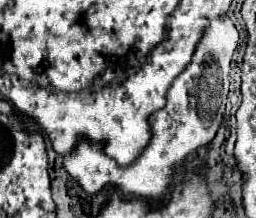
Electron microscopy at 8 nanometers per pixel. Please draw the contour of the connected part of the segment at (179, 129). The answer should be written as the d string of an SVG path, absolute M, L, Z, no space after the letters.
M228 16L212 18L196 46L190 64L186 66L186 70L182 70L182 74L178 74L178 78L166 92L166 106L150 116L152 138L142 154L130 166L120 166L114 158L104 154L102 144L82 140L70 154L64 156L64 168L68 170L68 174L76 178L88 194L94 194L104 186L116 186L124 194L140 198L160 198L170 184L172 168L196 148L208 144L222 124L230 90L230 62L236 44L238 30L232 20Z

